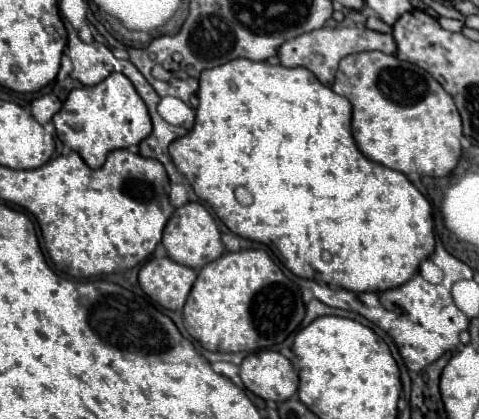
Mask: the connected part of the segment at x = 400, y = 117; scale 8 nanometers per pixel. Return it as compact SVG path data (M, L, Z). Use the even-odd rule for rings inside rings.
M380 51L356 53L356 55L344 57L340 61L332 89L352 103L352 109L354 109L352 135L356 139L358 149L370 161L376 161L376 163L380 163L388 169L400 171L404 175L420 173L420 175L428 175L428 177L446 177L458 165L458 159L462 153L460 113L458 113L452 97L424 69L420 69L412 63L400 61L394 55L380 53Z

